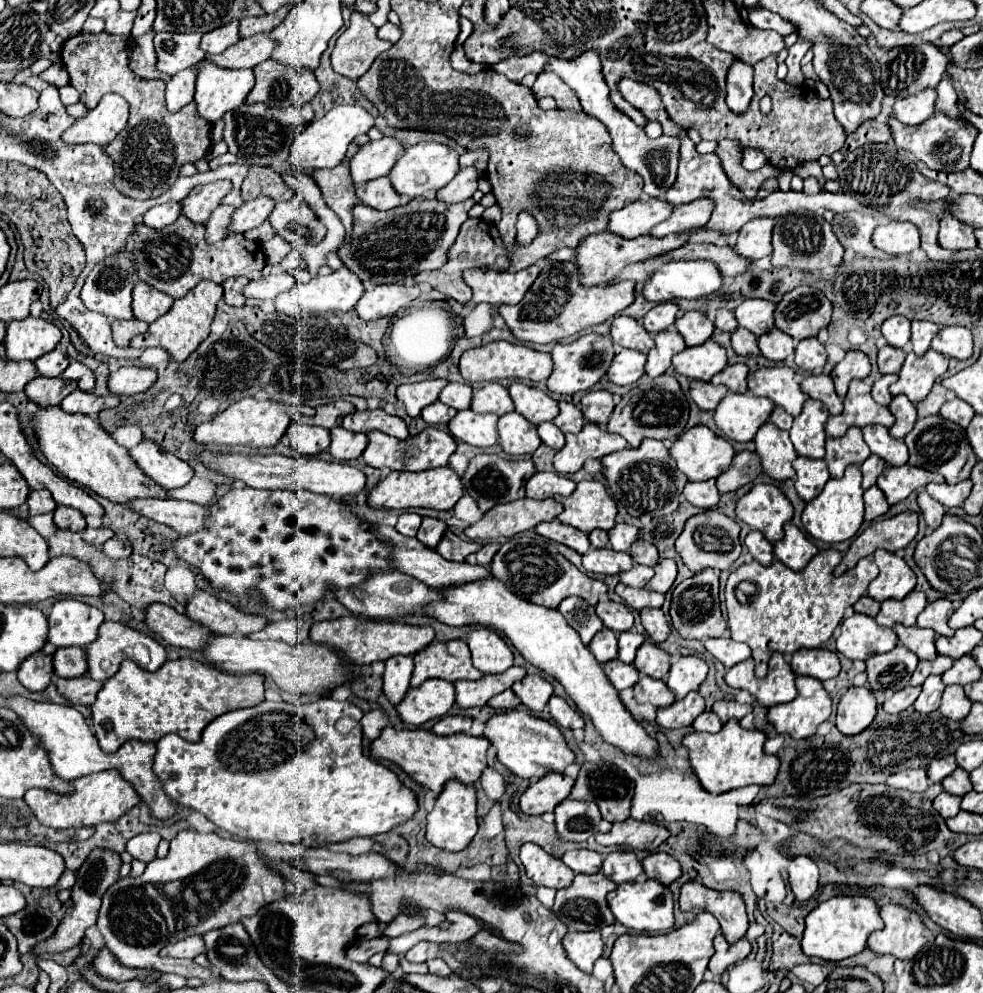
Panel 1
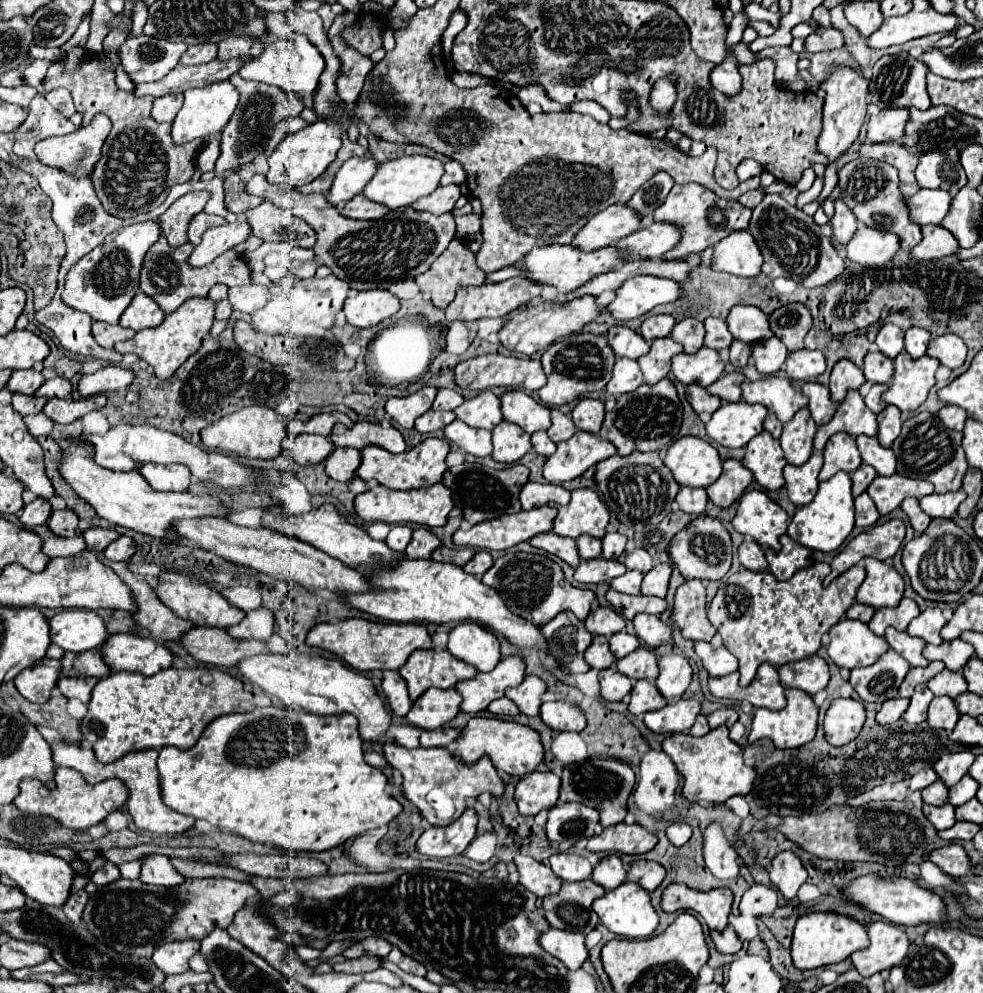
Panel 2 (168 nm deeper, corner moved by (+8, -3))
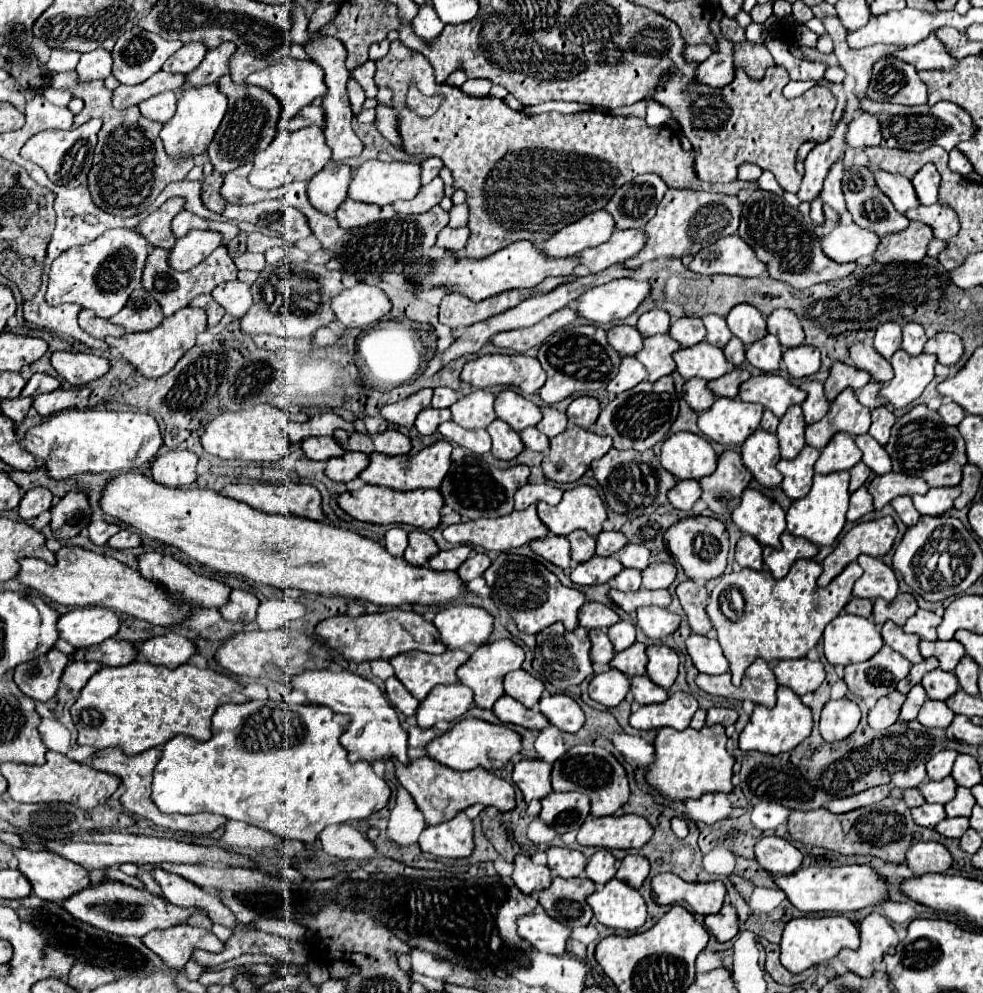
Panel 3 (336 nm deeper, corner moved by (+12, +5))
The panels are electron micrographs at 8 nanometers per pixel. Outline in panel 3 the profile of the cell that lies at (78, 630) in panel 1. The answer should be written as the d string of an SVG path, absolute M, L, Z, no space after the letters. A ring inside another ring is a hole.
M76 608L58 620L60 638L76 648L88 648L120 630L118 616L108 608Z

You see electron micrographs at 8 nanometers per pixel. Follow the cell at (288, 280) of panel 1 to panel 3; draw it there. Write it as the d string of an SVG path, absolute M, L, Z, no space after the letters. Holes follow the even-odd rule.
M234 280L234 282L226 282L220 284L212 290L212 298L226 310L226 314L234 316L234 318L242 318L248 308L252 306L252 294L250 294L250 286Z

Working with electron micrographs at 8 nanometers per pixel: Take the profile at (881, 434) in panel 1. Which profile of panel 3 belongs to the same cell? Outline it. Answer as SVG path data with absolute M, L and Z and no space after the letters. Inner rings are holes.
M862 434L856 436L856 446L862 450L862 462L874 472L874 474L888 474L892 470L888 452L884 450L884 446L880 446L870 434Z

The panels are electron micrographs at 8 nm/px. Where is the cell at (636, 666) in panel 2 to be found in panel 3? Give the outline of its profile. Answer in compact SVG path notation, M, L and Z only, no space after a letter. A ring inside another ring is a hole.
M634 642L630 648L616 652L616 656L612 658L610 666L620 670L622 674L626 674L628 678L636 676L636 674L646 674L646 646L640 642Z

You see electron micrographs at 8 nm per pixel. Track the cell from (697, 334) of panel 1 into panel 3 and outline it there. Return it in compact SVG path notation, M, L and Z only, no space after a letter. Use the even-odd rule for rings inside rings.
M680 318L670 326L670 336L682 344L682 348L700 344L706 336L706 328L698 318Z

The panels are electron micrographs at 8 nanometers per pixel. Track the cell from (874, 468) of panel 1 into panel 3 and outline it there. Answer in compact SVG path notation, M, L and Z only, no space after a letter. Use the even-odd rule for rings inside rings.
M858 462L858 464L850 470L850 474L852 474L850 492L854 492L854 490L858 490L860 486L866 484L866 480L868 480L868 476L870 476L870 470L868 470L868 466L866 466L864 462Z

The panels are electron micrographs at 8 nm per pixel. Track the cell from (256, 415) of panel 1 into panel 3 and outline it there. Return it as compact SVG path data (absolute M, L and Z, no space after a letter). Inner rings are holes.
M258 404L248 410L224 412L210 422L202 434L202 446L208 454L224 460L246 460L246 462L278 462L288 454L288 436L284 432L286 414L270 404Z

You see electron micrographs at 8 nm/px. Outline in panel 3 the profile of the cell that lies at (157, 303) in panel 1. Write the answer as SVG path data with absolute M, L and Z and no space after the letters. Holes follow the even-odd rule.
M140 288L132 292L126 306L110 320L122 326L126 332L148 332L160 326L164 316L162 316L160 304L146 290Z

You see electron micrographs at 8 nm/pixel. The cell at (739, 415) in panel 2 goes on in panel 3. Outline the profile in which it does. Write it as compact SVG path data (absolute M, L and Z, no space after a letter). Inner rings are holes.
M716 398L712 408L700 414L698 428L718 444L740 446L758 428L762 412L760 404L746 404L740 398Z

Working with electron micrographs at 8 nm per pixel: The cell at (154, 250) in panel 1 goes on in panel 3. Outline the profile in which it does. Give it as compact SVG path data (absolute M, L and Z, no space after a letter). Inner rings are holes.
M218 246L214 250L214 254L210 254L204 262L200 262L196 268L192 268L188 272L176 272L176 270L172 270L168 266L166 258L168 258L168 252L166 250L154 248L152 254L146 258L146 266L144 266L144 274L142 274L142 286L144 286L144 290L162 306L164 316L172 316L176 310L188 306L188 302L192 298L196 298L200 294L212 292L218 284L236 280L238 268L236 268L234 260L230 258L228 248L224 248L224 246Z

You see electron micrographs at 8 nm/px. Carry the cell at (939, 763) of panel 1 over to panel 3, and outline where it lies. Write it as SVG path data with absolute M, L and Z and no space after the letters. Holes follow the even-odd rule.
M924 764L912 766L912 768L904 770L904 772L892 774L892 784L894 784L896 788L902 788L902 790L906 790L906 788L916 788L916 786L920 786L924 780L926 780Z

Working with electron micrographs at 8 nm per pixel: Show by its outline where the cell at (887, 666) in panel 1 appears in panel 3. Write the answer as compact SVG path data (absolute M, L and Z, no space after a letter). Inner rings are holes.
M882 646L876 656L862 664L848 664L844 668L844 682L848 690L858 698L882 698L896 690L896 684L908 676L912 664L894 652L890 646Z

